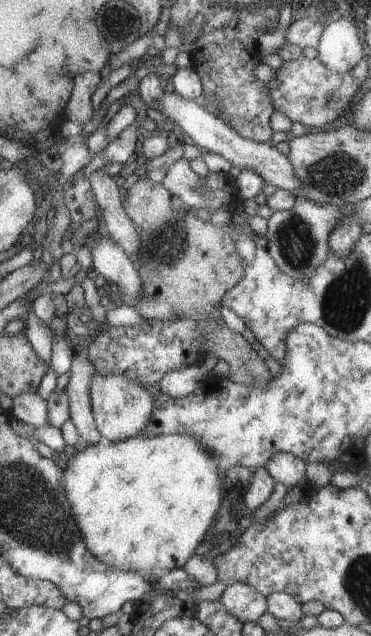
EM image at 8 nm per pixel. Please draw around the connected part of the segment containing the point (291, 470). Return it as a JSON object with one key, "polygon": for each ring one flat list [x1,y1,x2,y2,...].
{"polygon":[[274,454,266,462,265,470,274,478,276,483,283,484,288,489,298,486,304,489,308,480,306,477,306,463,294,454]]}

